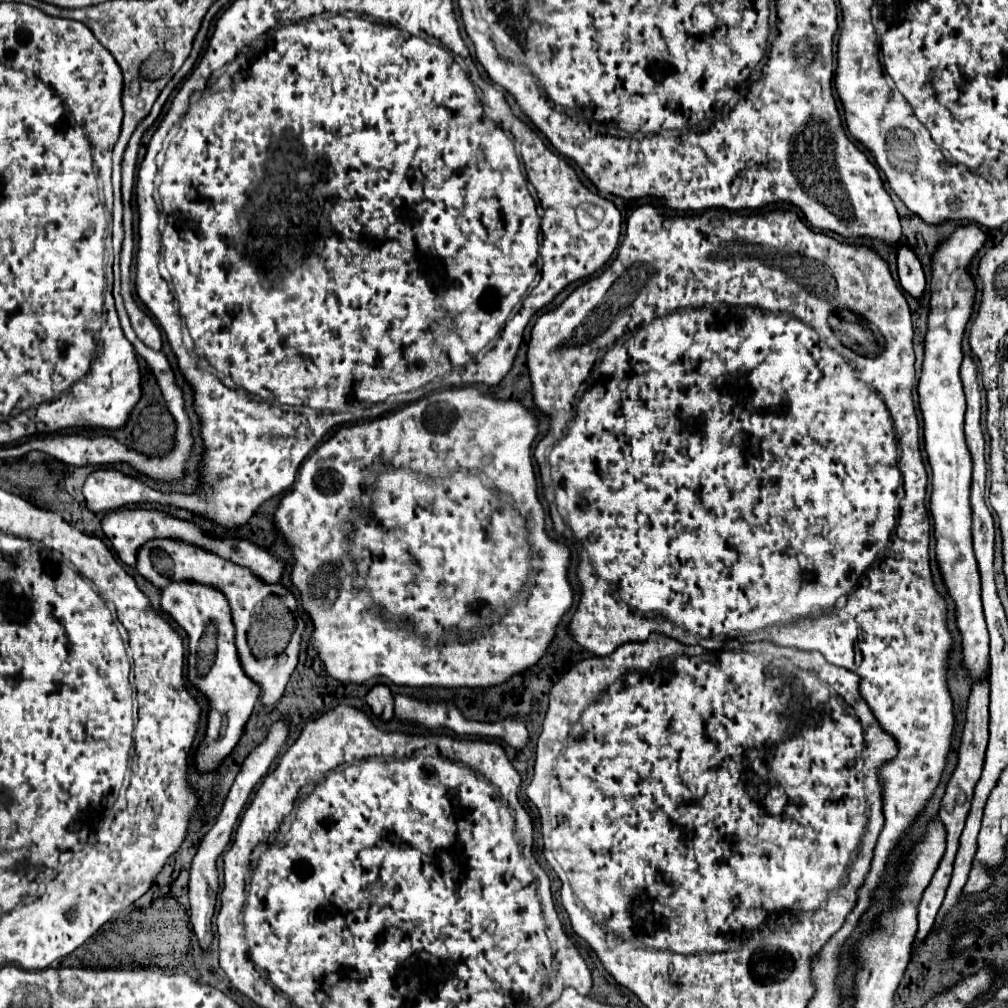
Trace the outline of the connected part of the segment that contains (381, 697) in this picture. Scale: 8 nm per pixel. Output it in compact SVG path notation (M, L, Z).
M374 686L368 696L366 696L368 706L372 708L374 716L378 716L382 722L390 722L392 720L392 708L394 708L394 700L392 694L386 686Z

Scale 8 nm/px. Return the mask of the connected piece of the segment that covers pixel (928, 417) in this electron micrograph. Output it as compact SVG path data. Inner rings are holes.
M970 224L960 226L956 232L936 250L932 260L932 300L928 316L928 334L924 346L922 376L918 382L920 410L924 418L924 448L932 466L932 498L930 512L934 516L934 538L936 538L936 562L942 574L944 586L956 606L956 626L962 636L962 664L972 682L982 680L990 672L988 660L988 630L980 600L980 574L972 552L972 508L970 508L970 482L972 482L972 460L964 440L964 392L960 382L962 364L962 334L972 314L974 282L966 272L972 256L986 242L984 232Z

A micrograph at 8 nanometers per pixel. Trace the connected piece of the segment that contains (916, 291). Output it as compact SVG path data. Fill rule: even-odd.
M902 244L898 250L898 278L900 278L902 288L908 294L912 294L916 300L922 300L922 294L926 288L926 278L924 278L918 258L906 244Z

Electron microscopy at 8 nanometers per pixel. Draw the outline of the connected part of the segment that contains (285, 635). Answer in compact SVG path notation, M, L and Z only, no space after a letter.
M150 540L138 550L138 572L150 580L158 590L164 590L170 582L196 580L198 584L208 584L224 592L232 622L236 628L236 650L244 672L260 684L260 704L274 706L282 696L290 674L298 664L298 648L304 632L304 618L300 616L300 606L296 596L280 584L264 584L256 580L252 572L240 568L228 560L218 558L212 552L184 544L180 540Z

